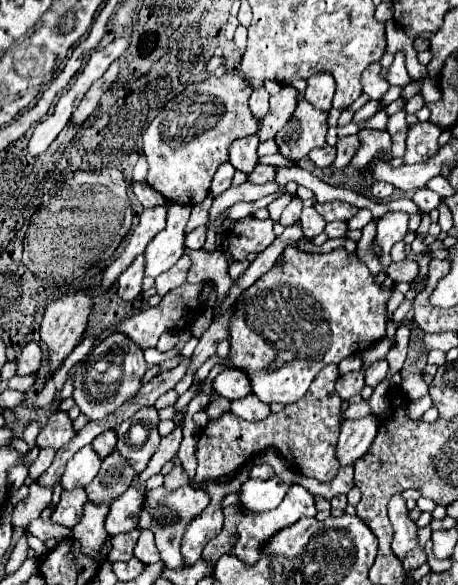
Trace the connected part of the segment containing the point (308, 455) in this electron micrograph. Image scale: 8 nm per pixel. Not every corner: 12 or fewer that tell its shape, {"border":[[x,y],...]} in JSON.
{"border":[[338,366],[260,422],[226,412],[196,444],[196,482],[276,448],[300,474],[338,470]]}

